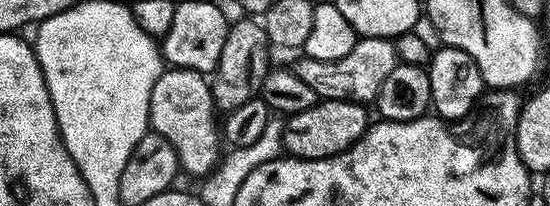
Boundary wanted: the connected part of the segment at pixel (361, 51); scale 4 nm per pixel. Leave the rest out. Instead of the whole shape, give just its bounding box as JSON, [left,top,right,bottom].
[294,38,398,104]

